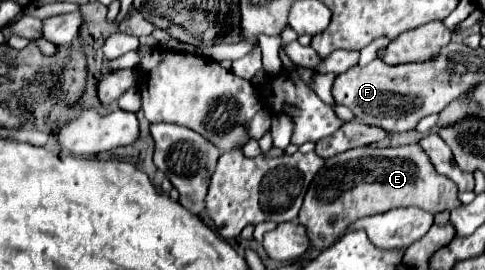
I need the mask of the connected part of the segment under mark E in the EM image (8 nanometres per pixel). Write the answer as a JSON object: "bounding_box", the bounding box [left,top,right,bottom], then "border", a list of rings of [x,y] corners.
{"bounding_box":[297,145,459,249],"border":[[[419,145],[399,147],[357,147],[325,161],[311,187],[307,189],[297,223],[307,229],[307,237],[315,249],[327,249],[345,229],[367,215],[379,215],[395,207],[421,207],[429,213],[451,211],[459,207],[457,187],[439,175]]]}

